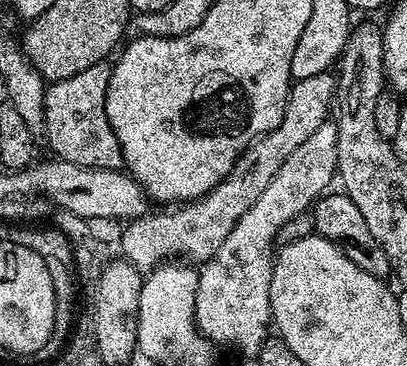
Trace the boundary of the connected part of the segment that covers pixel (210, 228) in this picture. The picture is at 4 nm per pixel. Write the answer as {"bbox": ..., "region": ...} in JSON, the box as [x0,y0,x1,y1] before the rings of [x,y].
{"bbox":[120,74,335,269],"region":[[[332,74],[296,80],[289,89],[283,121],[279,121],[279,125],[265,135],[257,136],[241,152],[237,164],[222,183],[212,187],[201,198],[186,202],[176,209],[161,209],[158,215],[146,213],[140,219],[128,220],[121,228],[120,254],[138,269],[160,267],[178,257],[197,265],[212,259],[219,245],[227,241],[227,233],[235,229],[239,217],[243,217],[243,213],[247,213],[247,209],[259,201],[263,189],[271,185],[271,177],[279,173],[283,161],[287,161],[287,157],[291,157],[291,153],[295,153],[295,149],[299,149],[299,145],[303,145],[303,141],[307,141],[307,137],[311,137],[311,133],[315,133],[315,129],[319,129],[319,125],[330,118],[334,99],[335,79]]]}

